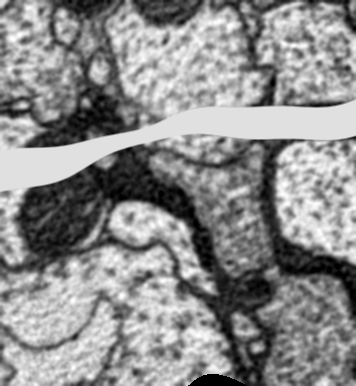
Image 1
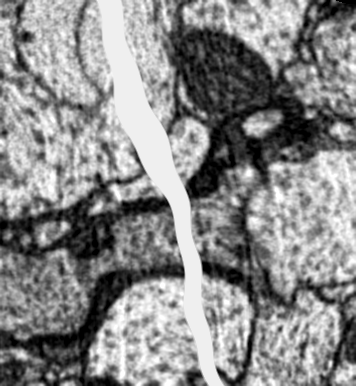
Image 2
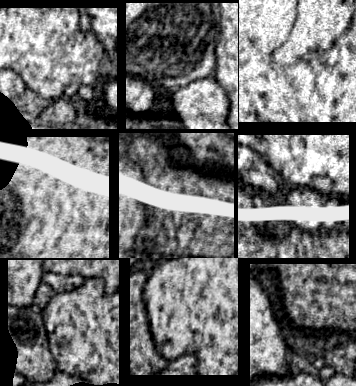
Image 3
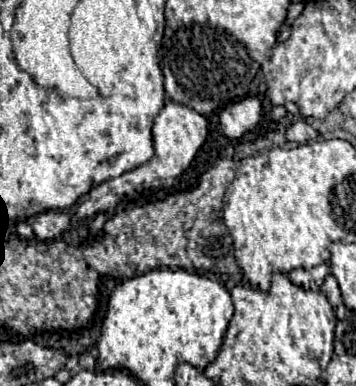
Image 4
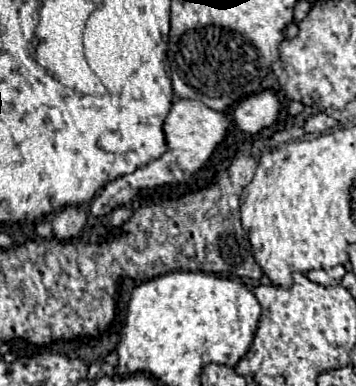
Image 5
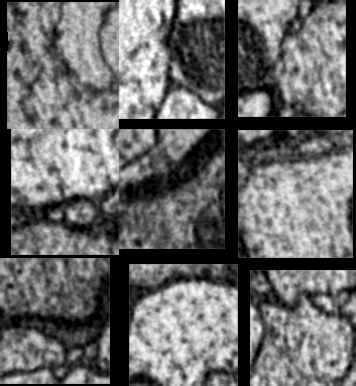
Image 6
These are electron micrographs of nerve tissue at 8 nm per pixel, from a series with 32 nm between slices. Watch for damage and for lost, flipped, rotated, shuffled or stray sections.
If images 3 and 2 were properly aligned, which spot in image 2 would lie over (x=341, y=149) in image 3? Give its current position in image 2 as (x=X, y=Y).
(x=24, y=172)

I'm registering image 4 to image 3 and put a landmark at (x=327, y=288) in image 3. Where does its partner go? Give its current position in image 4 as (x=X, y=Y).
(x=54, y=294)

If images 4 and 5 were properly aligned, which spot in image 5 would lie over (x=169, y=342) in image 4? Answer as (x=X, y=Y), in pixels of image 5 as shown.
(x=194, y=343)

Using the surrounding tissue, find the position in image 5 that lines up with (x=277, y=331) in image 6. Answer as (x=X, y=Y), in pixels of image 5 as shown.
(x=276, y=310)

